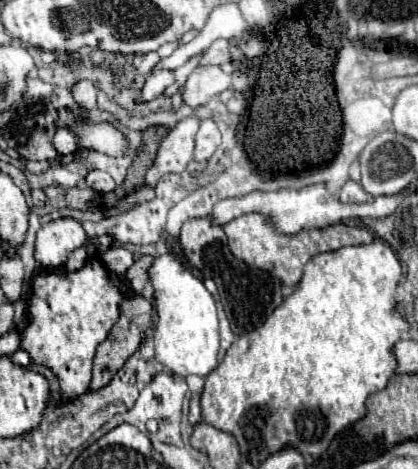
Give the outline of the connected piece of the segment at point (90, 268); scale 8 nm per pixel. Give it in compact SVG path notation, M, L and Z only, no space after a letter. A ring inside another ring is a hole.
M88 257L78 271L42 271L32 281L28 303L28 325L20 349L28 351L32 363L52 369L60 383L60 403L72 401L88 391L96 347L106 341L114 321L120 317L120 303L134 291L122 293L122 281L110 273L98 257Z

